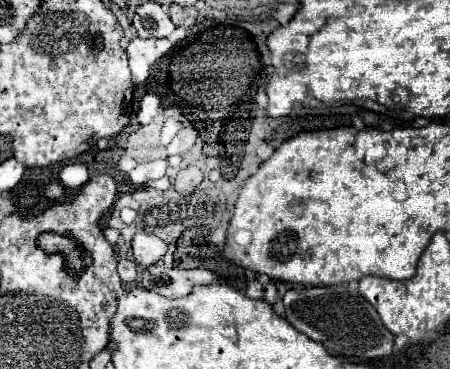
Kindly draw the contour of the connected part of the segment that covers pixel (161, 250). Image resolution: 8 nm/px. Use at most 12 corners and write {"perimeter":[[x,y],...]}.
{"perimeter":[[137,232],[131,240],[135,262],[157,264],[167,252],[159,236]]}

